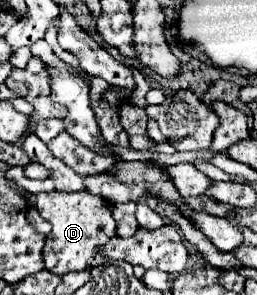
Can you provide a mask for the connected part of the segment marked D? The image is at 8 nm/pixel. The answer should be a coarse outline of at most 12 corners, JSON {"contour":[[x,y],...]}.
{"contour":[[38,192],[52,224],[44,262],[84,270],[116,236],[112,204],[92,192]]}

